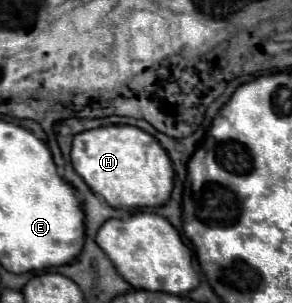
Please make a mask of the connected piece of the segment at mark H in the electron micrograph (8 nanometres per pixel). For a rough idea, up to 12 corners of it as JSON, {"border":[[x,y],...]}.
{"border":[[135,126],[73,138],[71,162],[113,208],[163,206],[173,164]]}

